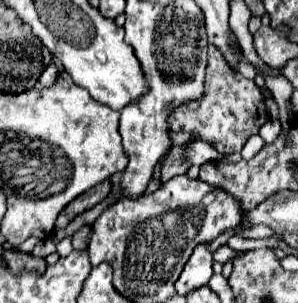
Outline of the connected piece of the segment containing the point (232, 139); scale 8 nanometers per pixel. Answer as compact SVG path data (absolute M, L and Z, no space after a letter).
M208 45L204 82L204 100L192 101L176 107L170 118L173 132L196 132L200 140L210 142L220 154L240 152L244 142L260 130L264 120L264 98L254 80L246 80L235 73L214 45Z

